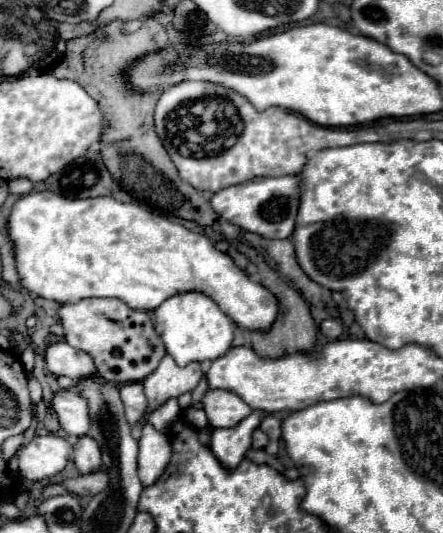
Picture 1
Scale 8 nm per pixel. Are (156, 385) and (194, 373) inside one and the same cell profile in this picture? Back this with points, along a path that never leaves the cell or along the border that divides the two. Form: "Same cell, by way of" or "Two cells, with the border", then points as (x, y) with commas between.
Same cell, by way of (162, 386)

